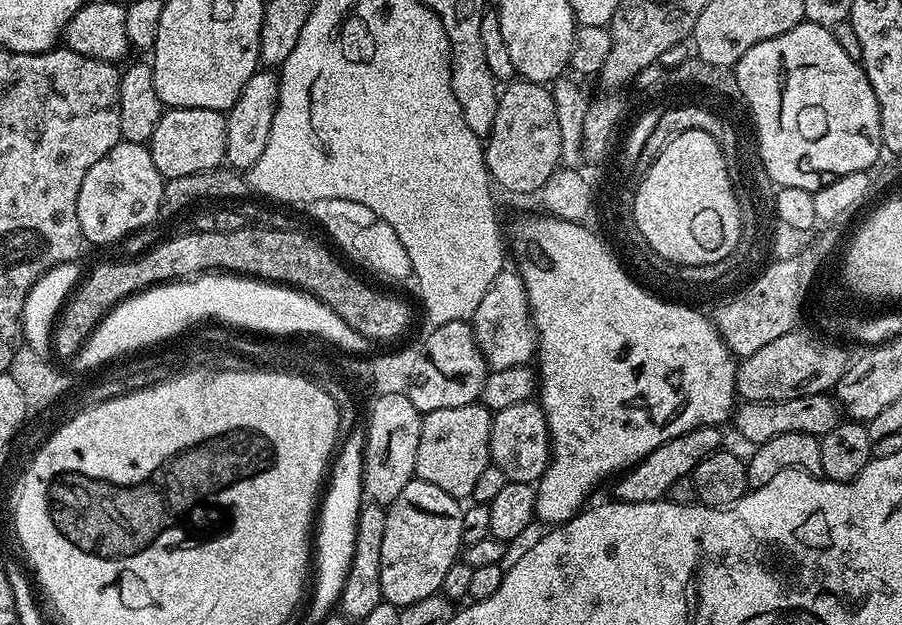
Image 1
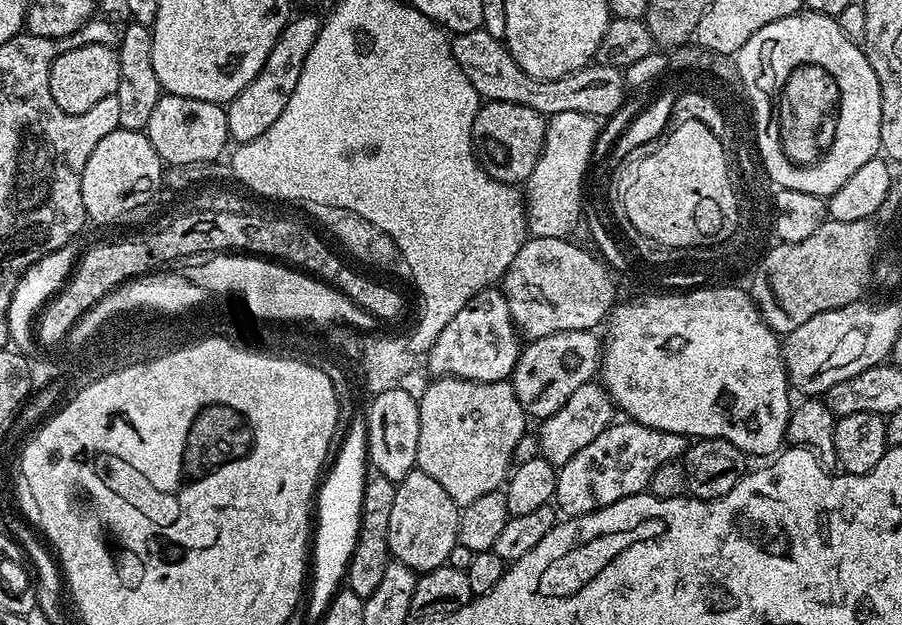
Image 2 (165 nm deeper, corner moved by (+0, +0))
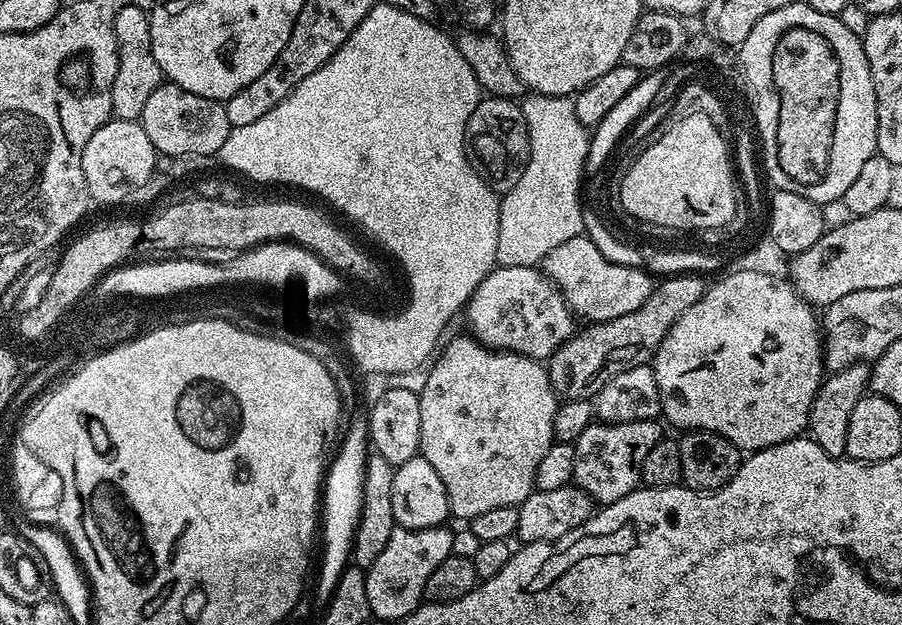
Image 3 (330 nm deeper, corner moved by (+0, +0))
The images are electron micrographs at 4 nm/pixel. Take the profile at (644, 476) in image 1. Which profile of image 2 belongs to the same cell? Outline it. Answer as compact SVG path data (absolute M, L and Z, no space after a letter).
M627 418L621 421L621 424L609 424L598 438L594 438L594 442L582 446L570 462L559 465L554 504L565 517L585 516L614 502L622 502L622 498L641 495L650 478L654 478L654 470L658 470L658 466L680 460L688 450L690 440L683 432L647 428L637 420Z

